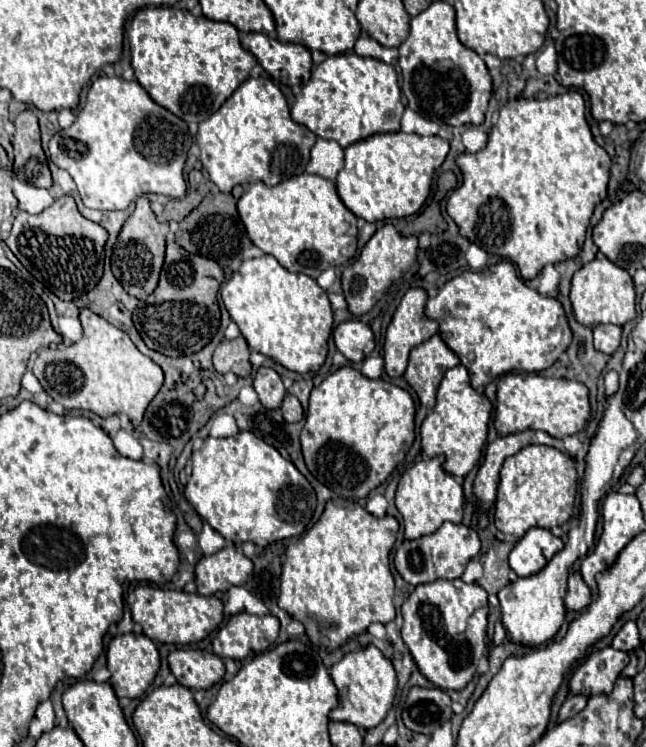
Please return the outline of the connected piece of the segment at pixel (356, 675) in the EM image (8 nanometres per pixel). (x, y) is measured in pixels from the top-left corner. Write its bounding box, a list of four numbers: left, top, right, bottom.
[330,645,396,731]

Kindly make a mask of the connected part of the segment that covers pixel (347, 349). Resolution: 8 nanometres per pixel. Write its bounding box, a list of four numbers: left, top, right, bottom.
[334,319,374,363]

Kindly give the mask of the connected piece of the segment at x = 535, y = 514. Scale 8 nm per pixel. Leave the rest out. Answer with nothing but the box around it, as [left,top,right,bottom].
[494,445,576,537]

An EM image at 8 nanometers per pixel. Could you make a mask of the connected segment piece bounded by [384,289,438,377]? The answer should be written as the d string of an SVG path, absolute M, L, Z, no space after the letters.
M410 289L402 297L398 309L394 311L394 317L388 325L386 339L384 339L384 371L388 377L402 377L408 365L410 349L430 339L434 333L438 333L438 323L424 315L424 303L426 303L426 293L422 289Z

